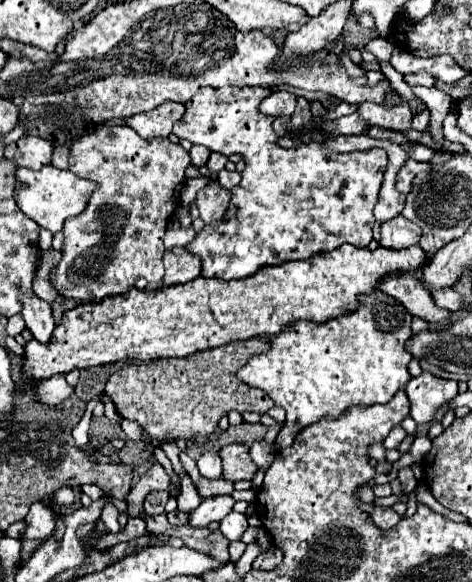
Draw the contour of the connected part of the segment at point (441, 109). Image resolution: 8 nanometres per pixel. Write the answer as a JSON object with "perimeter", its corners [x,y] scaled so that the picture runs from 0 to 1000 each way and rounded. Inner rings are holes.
{"perimeter":[[[879,148],[875,151],[875,162],[909,186],[913,192],[913,206],[909,206],[909,227],[913,227],[913,237],[917,244],[926,247],[926,258],[939,258],[947,261],[947,254],[939,251],[943,247],[943,237],[939,237],[939,206],[951,192],[951,182],[960,175],[960,168],[926,151],[896,151],[896,148]]]}

